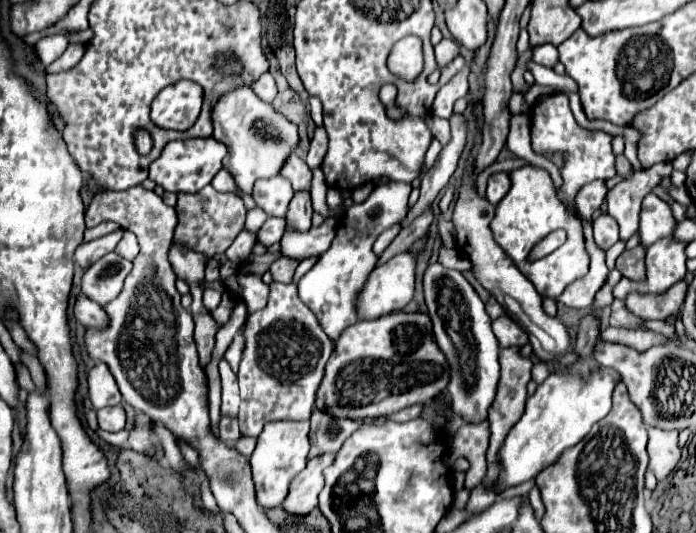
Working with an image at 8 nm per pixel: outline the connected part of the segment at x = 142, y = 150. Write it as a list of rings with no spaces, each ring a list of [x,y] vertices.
[[[138,130],[135,133],[135,146],[140,155],[146,155],[151,151],[150,135],[146,135],[145,130]]]

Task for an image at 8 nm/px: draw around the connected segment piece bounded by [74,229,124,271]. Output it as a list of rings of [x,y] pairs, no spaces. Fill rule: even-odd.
[[[116,229],[100,239],[94,239],[94,241],[88,241],[88,243],[82,243],[76,253],[74,253],[74,259],[76,263],[82,267],[82,271],[86,271],[92,263],[96,263],[100,257],[104,257],[106,253],[114,251],[114,247],[118,245],[118,241],[122,239],[122,229]]]

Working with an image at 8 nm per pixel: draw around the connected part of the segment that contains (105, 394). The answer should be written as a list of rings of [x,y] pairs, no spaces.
[[[98,363],[90,371],[88,387],[90,387],[90,401],[92,401],[94,409],[102,409],[108,405],[120,405],[120,401],[122,401],[118,385],[114,383],[114,377],[110,375],[110,371],[104,363]]]

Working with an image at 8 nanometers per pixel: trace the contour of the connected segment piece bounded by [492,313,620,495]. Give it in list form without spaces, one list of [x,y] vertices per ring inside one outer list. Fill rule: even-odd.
[[[596,313],[580,321],[580,331],[578,331],[578,341],[574,345],[574,351],[582,359],[574,363],[572,367],[568,367],[566,373],[548,375],[548,379],[542,385],[538,385],[536,393],[528,397],[524,415],[508,431],[498,451],[500,473],[492,483],[492,489],[496,491],[496,495],[506,491],[508,487],[516,487],[534,479],[540,471],[554,465],[566,449],[580,443],[588,435],[592,425],[596,425],[610,413],[610,407],[612,407],[610,397],[620,375],[616,371],[598,367],[598,363],[590,357],[594,343],[598,341],[598,325],[600,321]],[[592,367],[598,367],[598,371],[590,373]]]

